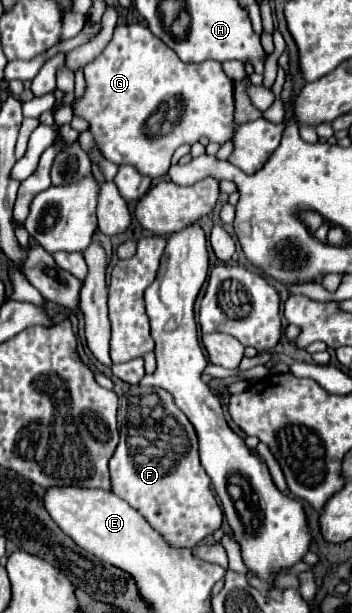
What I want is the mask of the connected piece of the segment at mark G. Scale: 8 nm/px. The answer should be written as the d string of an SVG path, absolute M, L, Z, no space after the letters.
M117 26L111 44L107 44L101 56L97 56L83 70L87 90L85 96L75 104L75 114L91 124L91 134L107 160L115 164L131 164L145 176L165 176L173 152L183 144L195 144L201 136L207 136L219 146L225 142L233 142L229 162L241 168L245 174L253 174L255 170L259 170L281 142L283 124L271 124L269 120L235 124L235 86L233 80L223 72L223 66L219 62L207 60L203 64L185 64L171 48L167 48L167 44L153 36L147 26Z

